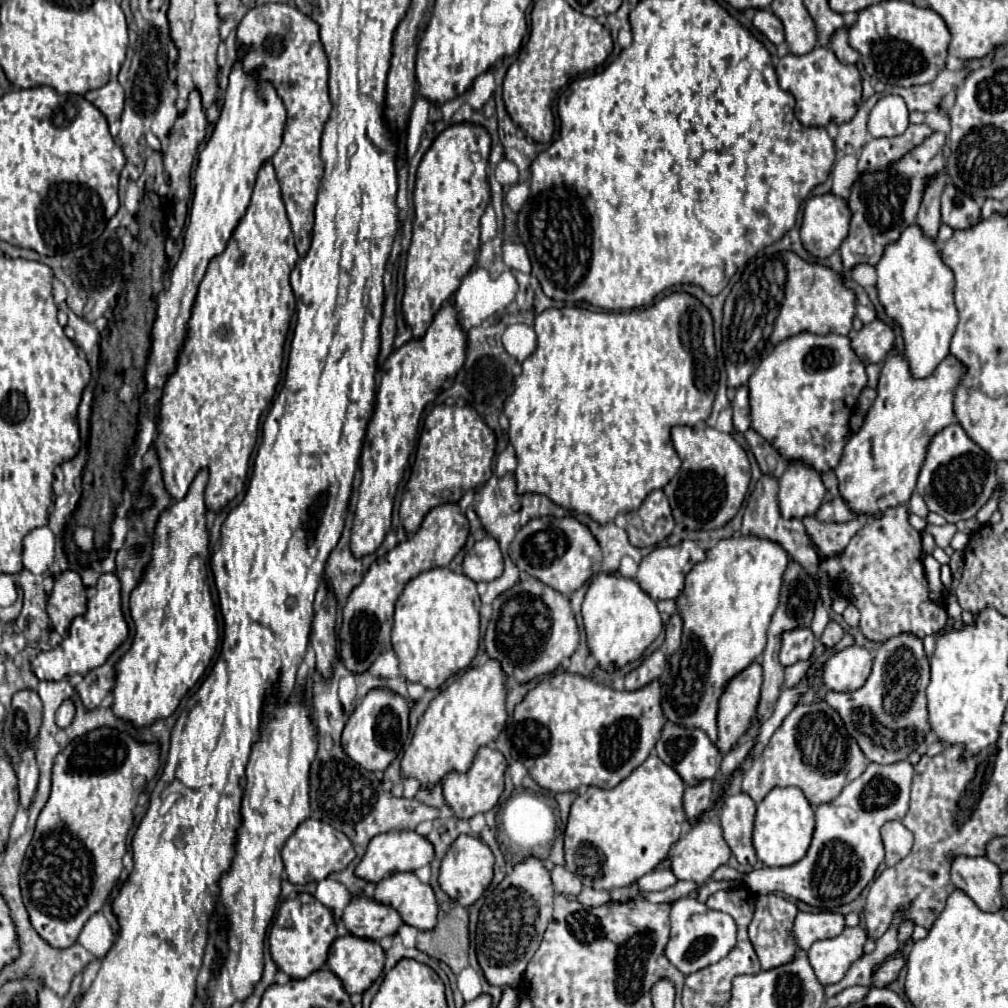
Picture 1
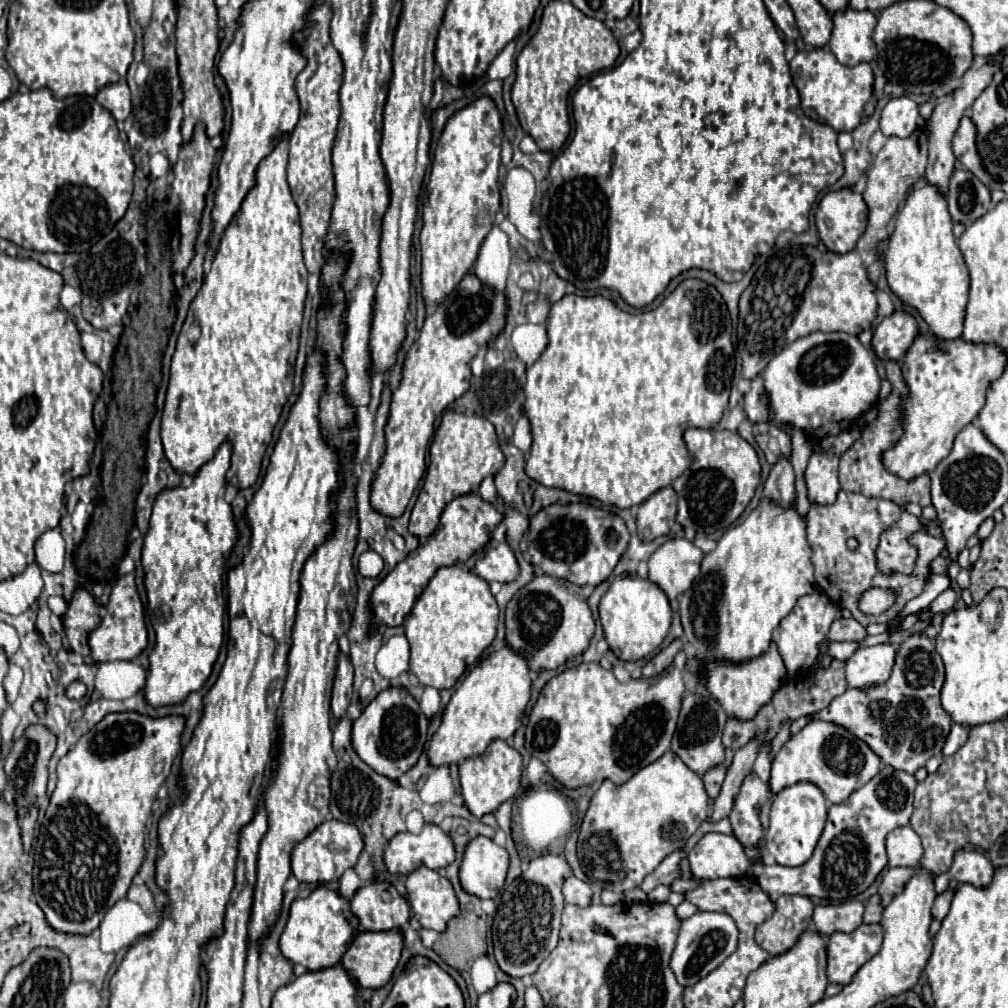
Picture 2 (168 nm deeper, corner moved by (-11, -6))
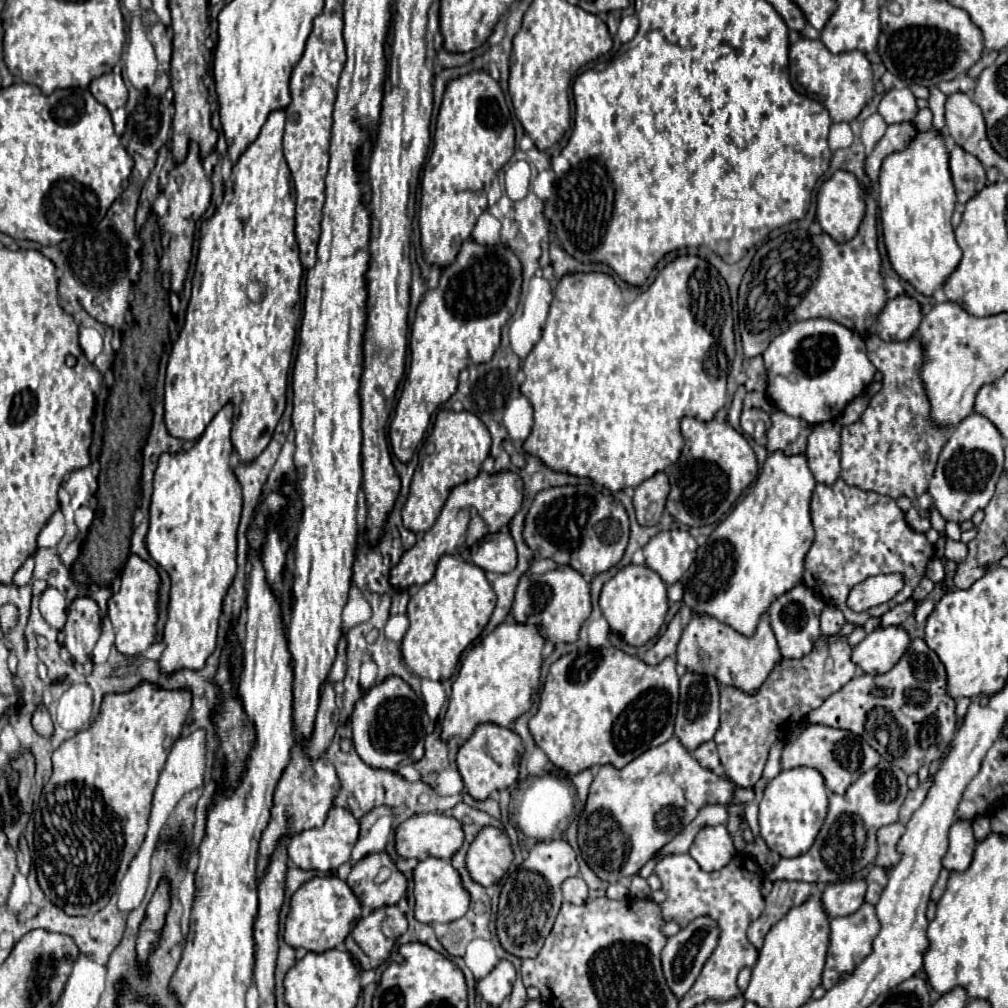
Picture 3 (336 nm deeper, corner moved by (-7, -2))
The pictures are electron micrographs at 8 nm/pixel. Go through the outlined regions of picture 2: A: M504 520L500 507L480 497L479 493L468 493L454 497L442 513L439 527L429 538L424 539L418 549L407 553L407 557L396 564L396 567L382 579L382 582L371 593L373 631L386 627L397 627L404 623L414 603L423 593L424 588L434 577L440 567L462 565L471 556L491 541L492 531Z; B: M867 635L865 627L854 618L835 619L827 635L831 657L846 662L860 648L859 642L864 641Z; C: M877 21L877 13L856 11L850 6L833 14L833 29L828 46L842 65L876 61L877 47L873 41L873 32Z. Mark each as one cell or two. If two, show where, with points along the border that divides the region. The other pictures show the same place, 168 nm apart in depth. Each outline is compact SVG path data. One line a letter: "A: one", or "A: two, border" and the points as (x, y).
A: one
B: two, border (828, 642), (831, 640), (858, 642)
C: one

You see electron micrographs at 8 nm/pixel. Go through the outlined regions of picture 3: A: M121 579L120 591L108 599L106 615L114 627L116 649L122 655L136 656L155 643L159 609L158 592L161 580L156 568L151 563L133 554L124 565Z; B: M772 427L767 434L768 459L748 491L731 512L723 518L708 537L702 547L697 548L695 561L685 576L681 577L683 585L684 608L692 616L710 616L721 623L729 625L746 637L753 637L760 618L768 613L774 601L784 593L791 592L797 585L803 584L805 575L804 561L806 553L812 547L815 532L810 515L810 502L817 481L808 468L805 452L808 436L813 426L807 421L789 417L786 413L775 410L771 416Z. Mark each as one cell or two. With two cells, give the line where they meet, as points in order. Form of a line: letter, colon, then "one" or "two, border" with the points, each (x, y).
A: one
B: two, border (769, 454), (775, 451), (783, 452), (787, 456), (804, 454)

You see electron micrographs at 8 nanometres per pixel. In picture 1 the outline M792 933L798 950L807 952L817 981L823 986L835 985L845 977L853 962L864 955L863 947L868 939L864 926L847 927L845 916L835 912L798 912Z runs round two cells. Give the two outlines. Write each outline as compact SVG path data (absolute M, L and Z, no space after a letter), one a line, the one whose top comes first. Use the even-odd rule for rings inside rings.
M798 912L792 933L798 950L807 952L813 943L833 939L845 927L845 916L835 912Z
M846 926L837 937L813 943L807 950L807 957L817 981L823 986L839 983L853 962L864 955L867 939L864 926Z

